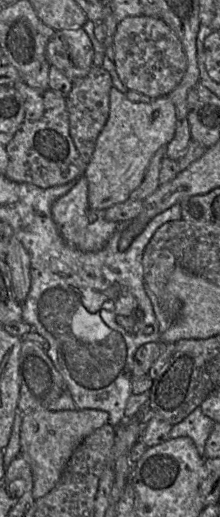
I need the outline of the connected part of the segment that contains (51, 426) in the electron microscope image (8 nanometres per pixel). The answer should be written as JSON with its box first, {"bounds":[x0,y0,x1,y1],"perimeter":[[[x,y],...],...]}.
{"bounds":[20,408,109,500],"perimeter":[[[38,408],[24,414],[20,429],[20,454],[27,458],[31,467],[34,500],[53,489],[75,449],[108,421],[109,414],[99,409],[50,411],[48,408]]]}

